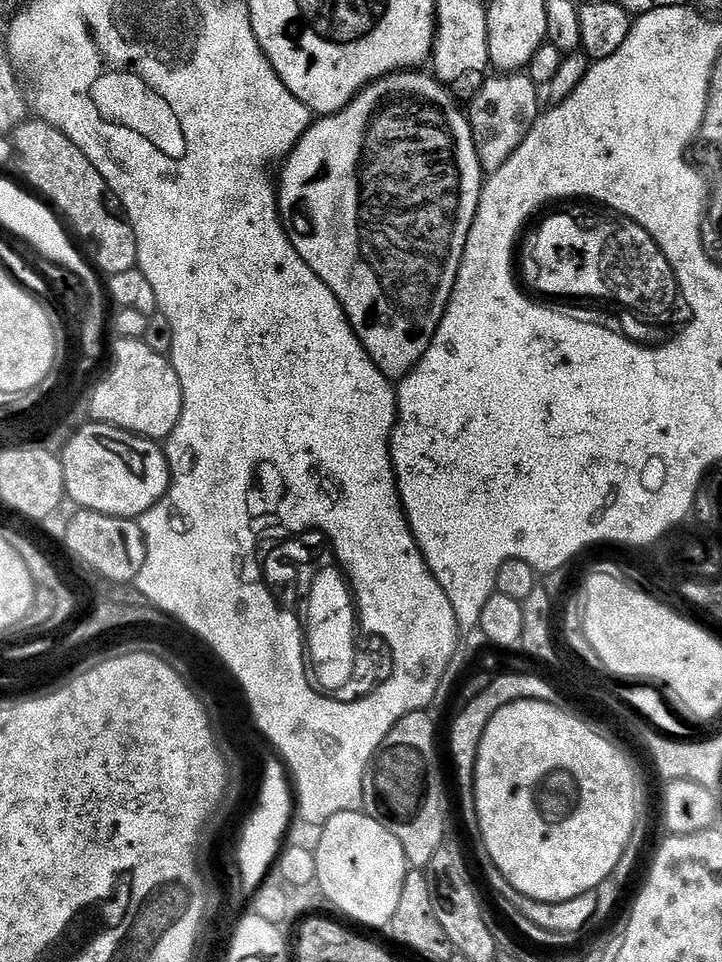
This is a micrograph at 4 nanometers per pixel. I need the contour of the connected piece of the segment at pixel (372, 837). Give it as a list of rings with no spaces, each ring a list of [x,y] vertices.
[[[367,811],[343,812],[334,814],[319,829],[320,841],[314,845],[317,862],[315,883],[324,891],[324,896],[340,912],[345,912],[352,920],[365,924],[368,928],[387,929],[392,923],[394,914],[398,910],[398,898],[402,898],[402,886],[406,882],[406,874],[410,865],[406,854],[402,850],[402,842],[382,826]]]

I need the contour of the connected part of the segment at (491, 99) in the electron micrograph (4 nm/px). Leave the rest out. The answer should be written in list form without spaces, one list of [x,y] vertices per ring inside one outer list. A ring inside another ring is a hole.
[[[517,70],[507,74],[492,74],[480,88],[476,101],[470,108],[470,120],[474,125],[474,144],[480,147],[478,159],[485,173],[497,172],[502,165],[522,146],[526,134],[542,114],[538,106],[538,88],[531,76]],[[496,75],[496,76],[492,76]]]

